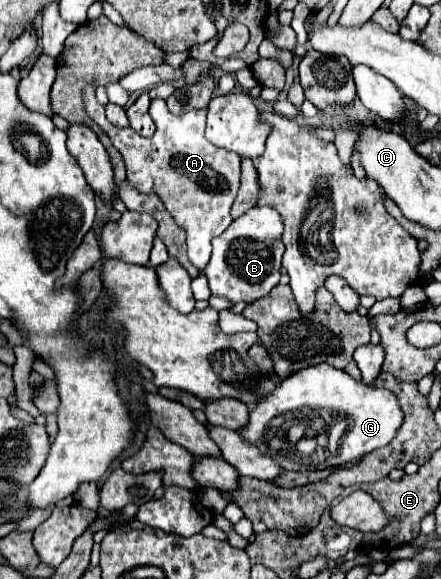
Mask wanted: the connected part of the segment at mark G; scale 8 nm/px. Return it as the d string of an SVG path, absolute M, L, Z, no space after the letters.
M314 364L304 370L294 372L290 378L284 378L280 386L276 386L270 396L260 398L254 410L250 410L250 420L248 424L240 430L240 436L260 448L262 453L268 453L269 449L265 441L265 431L268 428L268 422L276 416L294 412L296 408L308 408L308 410L334 410L342 414L348 420L348 428L344 436L340 438L340 446L336 456L328 458L328 468L350 462L354 458L366 456L374 452L376 448L386 446L398 426L402 424L402 410L396 402L396 396L384 388L372 388L362 382L356 382L350 374L344 370L338 370L334 366L326 364Z

